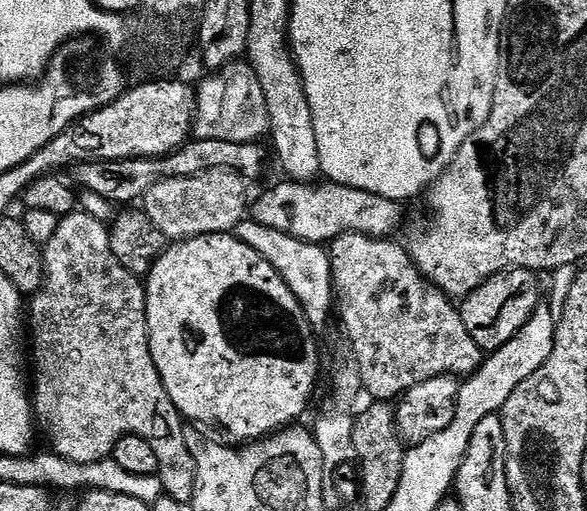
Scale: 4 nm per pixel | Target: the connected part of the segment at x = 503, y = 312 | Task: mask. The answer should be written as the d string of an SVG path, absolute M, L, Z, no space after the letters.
M516 267L493 275L463 299L460 310L465 329L483 352L500 350L508 341L512 341L512 337L516 337L516 333L526 329L526 322L533 319L534 310L540 305L541 299L538 298L542 295L542 287L538 279L535 272Z

